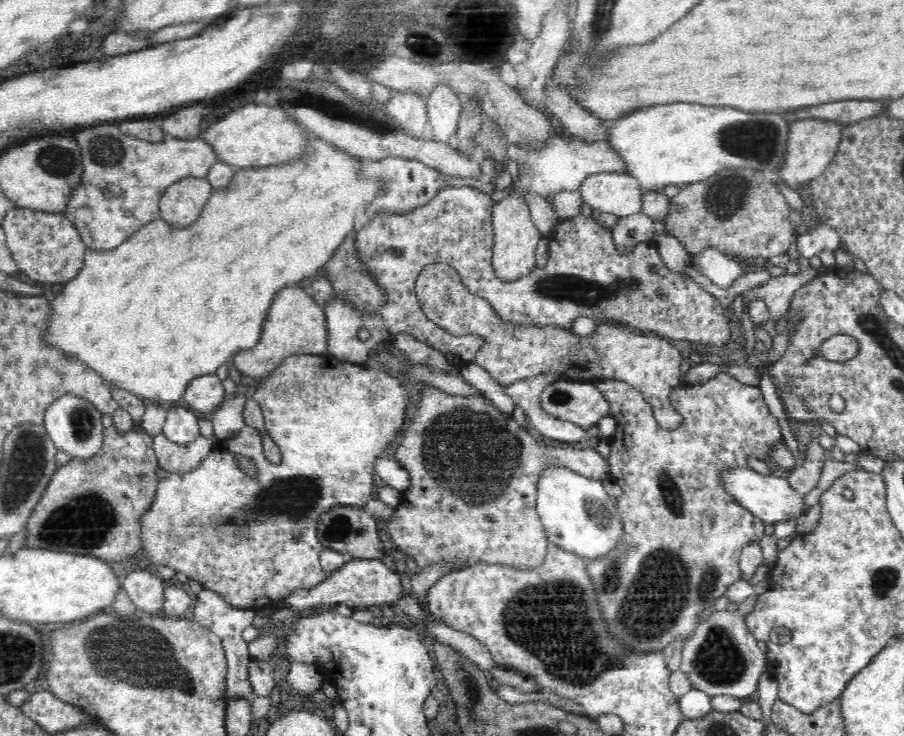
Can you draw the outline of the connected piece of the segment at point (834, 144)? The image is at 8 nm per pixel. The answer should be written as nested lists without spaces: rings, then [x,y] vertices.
[[[805,118],[791,123],[788,152],[785,164],[777,171],[776,176],[793,189],[816,178],[832,162],[838,152],[844,125],[833,119]]]

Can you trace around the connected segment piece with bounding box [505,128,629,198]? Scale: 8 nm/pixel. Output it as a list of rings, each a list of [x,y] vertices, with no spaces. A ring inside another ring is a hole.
[[[559,128],[554,132],[552,138],[544,142],[542,148],[524,148],[517,144],[508,144],[505,156],[518,163],[524,163],[528,172],[522,172],[518,182],[528,192],[536,192],[546,198],[562,191],[578,191],[582,181],[591,174],[602,172],[628,173],[629,167],[625,165],[625,159],[610,147],[608,141],[594,140],[585,142],[567,136]]]

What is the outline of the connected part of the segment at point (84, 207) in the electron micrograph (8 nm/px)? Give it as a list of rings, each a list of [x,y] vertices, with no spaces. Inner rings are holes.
[[[112,124],[84,128],[73,137],[82,153],[83,173],[79,185],[71,191],[66,206],[60,213],[71,222],[87,249],[99,252],[116,249],[142,226],[160,218],[159,200],[165,188],[186,177],[206,177],[210,167],[219,161],[211,146],[201,138],[165,136],[165,140],[159,143],[146,142],[145,139],[120,132]]]

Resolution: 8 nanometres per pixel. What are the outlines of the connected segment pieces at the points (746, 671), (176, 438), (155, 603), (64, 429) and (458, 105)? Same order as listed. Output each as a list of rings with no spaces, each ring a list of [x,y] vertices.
[[[738,610],[716,612],[693,630],[689,638],[684,640],[681,652],[680,670],[686,673],[691,682],[691,688],[706,693],[708,697],[713,696],[734,696],[734,698],[747,698],[756,692],[758,678],[762,676],[766,667],[766,655],[758,647],[758,639],[752,636],[747,629],[745,617]]]
[[[185,407],[167,410],[162,434],[178,444],[188,444],[201,436],[196,414]]]
[[[147,569],[130,572],[121,582],[139,612],[159,614],[163,610],[163,579]]]
[[[67,392],[60,398],[54,399],[46,409],[43,425],[48,432],[48,437],[54,441],[58,450],[70,454],[71,458],[90,458],[102,446],[105,432],[102,424],[102,411],[99,411],[93,402],[79,395]]]
[[[437,84],[426,99],[427,119],[433,128],[432,141],[451,144],[463,105],[458,93],[448,84]]]

